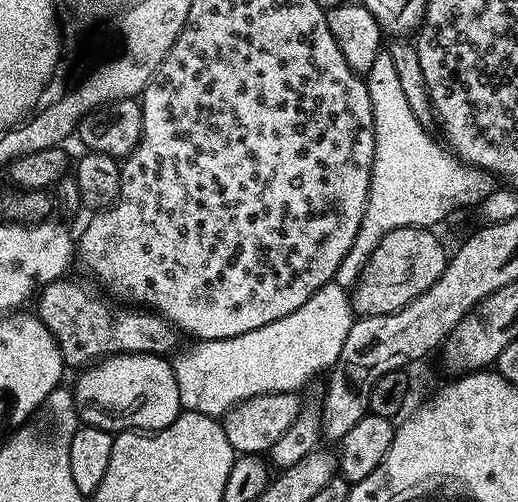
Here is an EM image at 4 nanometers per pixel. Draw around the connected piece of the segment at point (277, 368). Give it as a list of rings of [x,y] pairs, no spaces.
[[[380,52],[377,60],[373,60],[373,68],[369,68],[365,75],[367,91],[369,92],[369,104],[373,104],[373,120],[375,121],[375,156],[373,158],[373,172],[371,173],[371,183],[369,184],[369,196],[367,197],[367,207],[365,208],[365,216],[361,216],[361,228],[357,228],[357,236],[353,240],[353,248],[349,248],[349,252],[345,252],[345,260],[341,260],[341,268],[337,268],[334,279],[327,282],[317,292],[313,292],[313,296],[309,296],[309,300],[305,300],[305,304],[301,304],[301,308],[297,308],[297,312],[289,312],[289,316],[281,316],[281,320],[273,320],[273,324],[265,324],[265,328],[257,328],[253,332],[245,332],[241,336],[233,336],[232,338],[222,338],[221,340],[213,340],[212,342],[203,340],[198,343],[196,350],[187,350],[179,359],[174,359],[173,365],[177,378],[177,387],[180,393],[180,404],[184,411],[192,410],[198,414],[207,414],[211,418],[219,418],[226,415],[232,407],[243,403],[250,398],[257,397],[259,394],[280,394],[281,392],[299,392],[302,386],[306,384],[310,378],[315,378],[319,373],[330,371],[335,365],[337,356],[341,356],[341,348],[345,345],[345,336],[349,336],[349,328],[353,321],[353,307],[351,304],[351,294],[343,291],[339,286],[354,287],[362,276],[363,269],[367,261],[373,256],[373,250],[377,248],[377,244],[389,232],[393,232],[397,228],[405,228],[406,226],[421,226],[424,228],[438,227],[438,222],[443,222],[450,216],[454,210],[467,210],[470,206],[475,208],[482,207],[483,203],[497,189],[497,182],[494,177],[487,174],[486,171],[478,170],[473,166],[460,162],[450,149],[445,148],[442,141],[431,139],[431,134],[427,131],[428,127],[417,120],[417,116],[413,116],[413,108],[409,108],[409,100],[405,96],[404,90],[401,89],[399,77],[395,65],[393,65],[393,56],[389,56],[386,52]]]

